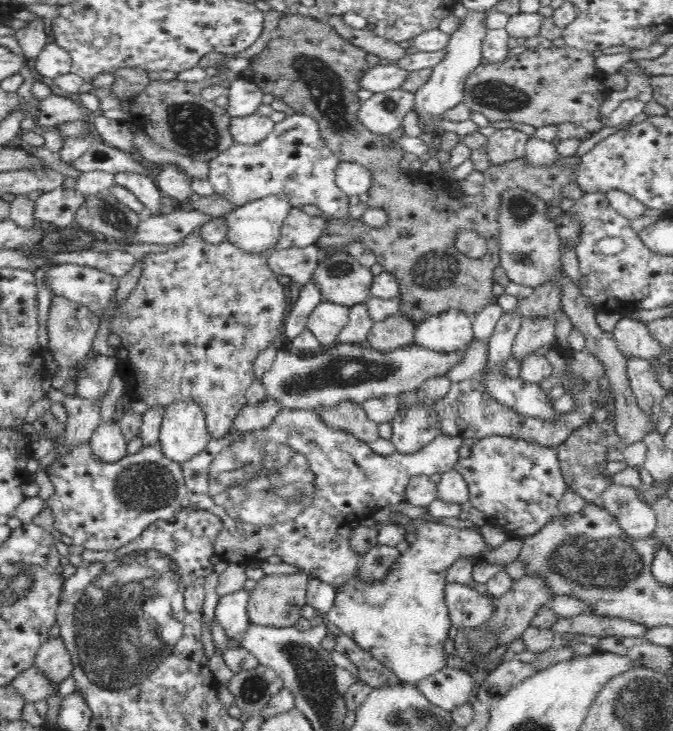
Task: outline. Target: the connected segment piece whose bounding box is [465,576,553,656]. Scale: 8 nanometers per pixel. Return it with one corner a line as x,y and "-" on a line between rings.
524,576
514,584
514,588
510,592
506,592
500,598
494,597
494,610
492,610
492,618
486,622
480,629
466,633
466,639
471,649
476,649
476,656
484,655
490,648
502,646
502,644
510,644
514,640
522,638
524,632
530,627
532,618
538,614
542,606
550,604
553,596
548,587
546,587
546,578
539,576

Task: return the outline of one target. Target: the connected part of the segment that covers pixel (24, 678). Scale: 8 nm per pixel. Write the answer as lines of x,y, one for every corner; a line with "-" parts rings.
32,665
20,672
11,682
12,686
25,698
26,702
38,702
38,700
48,700
52,694
57,694
58,687
50,683
50,679

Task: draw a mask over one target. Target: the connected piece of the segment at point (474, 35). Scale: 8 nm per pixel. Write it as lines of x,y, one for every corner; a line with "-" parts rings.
493,9
486,13
468,11
467,17
461,20
460,27
450,35
450,41
445,50
447,54
445,55
444,61
440,62
438,66
430,70
431,78
415,93
415,110
419,120
419,127
424,134
432,135
435,141
437,141
443,132
442,130
438,131
438,126
440,126
440,122
444,122
444,114
446,114
450,109
458,106
458,104
463,103
467,77
476,67
481,66
481,60
483,58
481,47
483,46
483,42
488,31
485,25
485,19
487,13
492,10

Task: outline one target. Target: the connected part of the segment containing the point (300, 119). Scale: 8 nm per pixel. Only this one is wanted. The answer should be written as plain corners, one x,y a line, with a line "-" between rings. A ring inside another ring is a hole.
294,113
274,124
272,132
256,145
234,144
210,160
209,179
219,194
239,207
268,195
286,195
292,206
314,204
328,218
346,220
349,196
336,184
335,174
341,161
327,148
319,122
305,113

